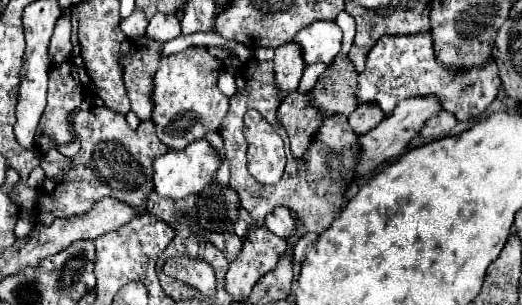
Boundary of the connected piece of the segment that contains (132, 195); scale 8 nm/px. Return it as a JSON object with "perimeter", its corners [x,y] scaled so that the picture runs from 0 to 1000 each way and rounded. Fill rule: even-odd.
{"perimeter":[[[205,351],[151,364],[144,377],[144,430],[155,489],[136,515],[132,561],[109,574],[109,587],[90,587],[79,633],[71,626],[67,731],[75,738],[98,738],[98,705],[102,718],[159,705],[197,646],[216,646],[243,672],[270,672],[293,626],[289,541],[297,515],[320,502],[320,475],[305,462],[289,397],[274,397],[266,423],[255,430],[232,370],[213,370]]]}

